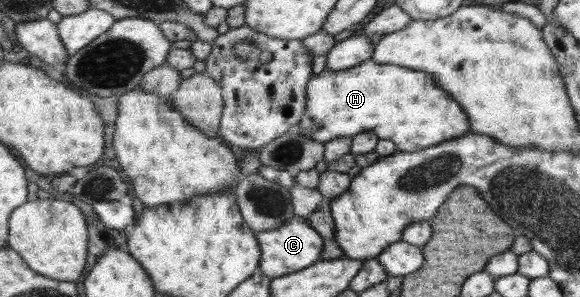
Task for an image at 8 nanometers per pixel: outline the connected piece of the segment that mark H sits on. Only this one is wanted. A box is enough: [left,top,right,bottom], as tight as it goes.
[296,58,468,152]

